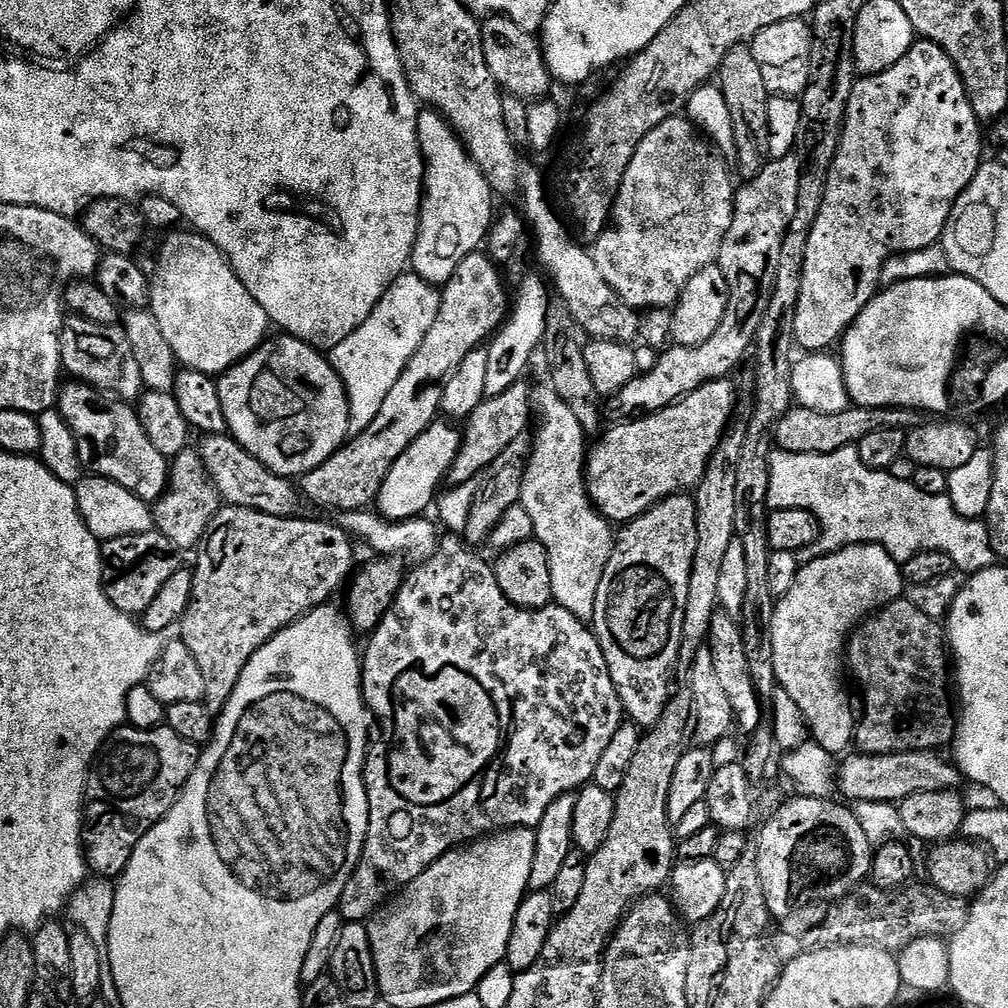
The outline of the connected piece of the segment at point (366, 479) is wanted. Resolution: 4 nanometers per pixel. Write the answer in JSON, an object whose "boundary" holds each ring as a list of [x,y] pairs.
{"boundary":[[[473,254],[465,258],[464,261],[458,265],[454,270],[453,276],[448,280],[440,292],[440,309],[438,310],[438,318],[434,318],[434,326],[430,326],[430,330],[426,334],[426,338],[422,338],[422,346],[418,346],[418,350],[414,354],[414,358],[410,360],[406,366],[406,370],[402,374],[402,378],[398,378],[398,382],[394,382],[394,390],[390,390],[390,394],[386,394],[386,402],[382,402],[382,410],[378,410],[378,418],[374,418],[374,422],[370,422],[370,426],[365,432],[353,435],[351,439],[345,443],[343,448],[339,448],[329,458],[329,460],[322,466],[318,466],[314,470],[310,470],[306,475],[299,477],[298,488],[302,493],[303,499],[308,500],[312,504],[321,504],[324,508],[333,508],[336,512],[351,512],[356,514],[361,510],[367,509],[369,505],[375,501],[382,490],[382,482],[386,482],[386,474],[390,474],[390,470],[394,466],[394,462],[398,462],[398,458],[402,458],[402,454],[409,448],[409,446],[420,437],[422,433],[428,429],[432,424],[437,423],[438,417],[441,415],[440,403],[442,402],[442,394],[446,382],[450,382],[450,378],[454,378],[454,374],[458,370],[458,366],[462,366],[462,362],[466,362],[466,356],[474,351],[474,349],[481,347],[489,338],[496,335],[500,331],[509,311],[510,311],[510,292],[504,289],[504,280],[500,277],[501,270],[487,255]]]}

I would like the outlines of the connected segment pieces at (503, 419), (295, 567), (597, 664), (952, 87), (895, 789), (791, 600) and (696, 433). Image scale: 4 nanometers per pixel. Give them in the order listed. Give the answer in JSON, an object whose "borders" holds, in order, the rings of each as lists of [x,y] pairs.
{"borders":[[[[521,382],[510,386],[510,390],[502,394],[487,397],[478,406],[478,410],[474,410],[474,414],[468,417],[468,429],[463,429],[460,453],[454,458],[452,468],[448,472],[449,485],[465,484],[483,477],[499,455],[515,439],[523,437],[528,432],[528,419],[533,419],[534,416],[534,392],[526,385],[527,383]]],[[[224,506],[217,512],[212,520],[212,527],[199,549],[200,557],[194,563],[194,590],[190,598],[190,606],[186,610],[183,620],[178,625],[179,635],[182,637],[184,645],[194,654],[194,662],[198,662],[198,667],[202,670],[202,678],[206,678],[206,694],[203,703],[207,705],[209,711],[213,714],[223,712],[230,694],[234,694],[234,686],[238,686],[240,675],[244,667],[250,662],[250,658],[264,644],[267,644],[273,636],[276,636],[282,629],[293,624],[301,616],[319,608],[321,604],[327,604],[333,598],[332,595],[340,588],[340,583],[347,581],[353,575],[352,568],[352,544],[353,537],[349,529],[339,528],[336,524],[327,524],[324,520],[300,520],[293,517],[272,517],[268,513],[260,513],[258,510],[235,508]]],[[[445,539],[434,557],[415,569],[416,576],[409,575],[401,584],[396,603],[371,633],[368,653],[365,651],[362,656],[364,698],[378,725],[378,732],[380,728],[380,737],[377,740],[375,737],[368,759],[364,761],[364,785],[368,795],[368,837],[364,853],[360,855],[360,864],[338,905],[340,915],[348,922],[367,921],[381,905],[391,901],[407,884],[414,882],[418,874],[454,848],[505,828],[535,829],[542,822],[542,814],[550,810],[559,796],[575,793],[595,777],[602,750],[610,746],[610,738],[614,738],[626,720],[624,704],[610,678],[608,663],[595,631],[585,621],[584,625],[577,613],[561,608],[555,602],[544,608],[520,608],[511,604],[498,586],[493,565],[475,556],[472,553],[475,551],[459,539],[448,539],[452,540]]],[[[920,38],[913,43],[912,49],[893,66],[877,76],[864,76],[857,79],[850,94],[848,108],[845,110],[843,127],[840,129],[840,147],[833,160],[832,168],[828,171],[827,184],[824,188],[824,197],[821,202],[820,213],[809,232],[809,241],[806,242],[805,266],[801,276],[801,294],[798,298],[796,317],[794,318],[793,334],[795,343],[808,354],[820,354],[832,343],[839,341],[850,325],[856,321],[861,310],[872,301],[881,287],[880,271],[889,257],[906,252],[918,252],[923,248],[930,248],[941,243],[944,227],[952,213],[952,208],[958,202],[960,195],[970,186],[974,174],[982,163],[980,157],[980,140],[982,144],[981,121],[976,119],[974,110],[970,106],[970,98],[966,86],[960,77],[960,71],[954,62],[934,42]]],[[[857,751],[856,756],[848,756],[838,764],[838,792],[848,802],[874,802],[895,805],[910,798],[910,794],[923,792],[950,792],[959,789],[962,777],[959,768],[951,759],[943,760],[939,751],[935,752],[895,752],[870,756]]],[[[855,544],[849,548],[843,548],[837,552],[827,552],[824,556],[816,556],[808,565],[806,563],[799,569],[796,580],[793,582],[793,588],[785,596],[779,597],[775,601],[775,612],[773,614],[773,652],[774,652],[774,668],[776,670],[777,685],[785,692],[790,694],[790,698],[794,698],[794,702],[798,706],[798,710],[802,710],[806,721],[807,731],[810,733],[811,739],[817,744],[823,744],[829,750],[837,750],[836,748],[844,748],[850,744],[850,728],[848,732],[848,692],[844,689],[844,676],[840,671],[846,668],[846,645],[853,631],[860,627],[861,623],[868,619],[869,616],[877,613],[880,609],[885,608],[887,604],[892,604],[895,600],[901,599],[905,595],[906,581],[901,565],[893,556],[882,546],[877,544]]],[[[728,378],[712,380],[709,384],[703,384],[697,392],[691,392],[684,399],[669,408],[663,408],[653,416],[642,416],[617,423],[620,425],[610,429],[601,438],[600,445],[597,448],[595,445],[589,451],[586,457],[588,494],[605,520],[609,522],[633,520],[668,496],[687,493],[699,485],[704,472],[708,469],[708,463],[716,453],[717,446],[724,439],[734,420],[732,411],[736,408],[736,388],[732,382]]]]}

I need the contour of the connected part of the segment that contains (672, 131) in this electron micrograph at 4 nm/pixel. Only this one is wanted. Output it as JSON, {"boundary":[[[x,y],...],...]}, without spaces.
{"boundary":[[[682,116],[672,117],[667,119],[666,122],[660,123],[637,146],[634,158],[631,159],[630,166],[627,167],[626,174],[623,176],[619,194],[613,201],[613,218],[610,225],[605,229],[602,236],[596,238],[592,248],[598,271],[610,284],[611,288],[616,291],[622,302],[632,309],[655,310],[673,307],[691,278],[702,271],[707,271],[717,263],[722,242],[725,241],[726,234],[729,232],[730,226],[733,225],[735,216],[736,185],[734,186],[732,182],[726,163],[728,162],[723,153],[715,145],[712,145],[690,120]]]}

